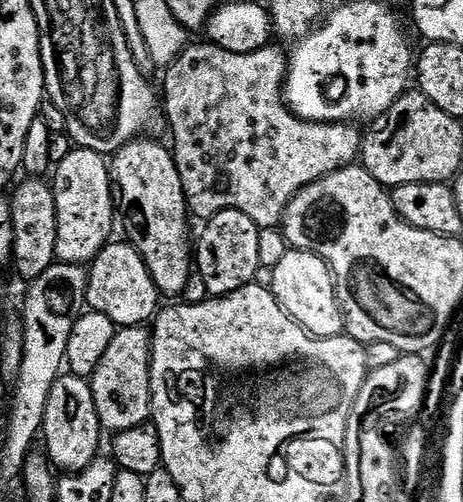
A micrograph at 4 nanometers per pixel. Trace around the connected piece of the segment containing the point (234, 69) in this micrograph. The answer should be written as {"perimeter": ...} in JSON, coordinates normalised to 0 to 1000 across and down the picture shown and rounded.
{"perimeter":[[[436,86],[438,90],[406,88],[395,100],[393,110],[380,118],[371,129],[359,131],[356,145],[361,155],[352,161],[352,185],[348,177],[348,209],[361,215],[361,241],[369,247],[369,273],[378,279],[374,287],[374,303],[378,323],[382,325],[382,341],[391,349],[391,373],[404,390],[404,412],[415,426],[421,424],[436,436],[454,436],[477,420],[495,420],[510,416],[529,428],[538,428],[538,436],[546,436],[546,444],[557,448],[562,458],[577,460],[605,446],[611,436],[611,424],[620,418],[620,406],[650,378],[667,373],[685,357],[693,357],[702,349],[728,343],[730,337],[745,337],[760,327],[778,311],[780,305],[780,265],[775,265],[765,247],[758,245],[724,245],[706,247],[695,241],[657,241],[652,233],[637,231],[629,223],[616,199],[616,163],[620,159],[620,116],[618,104],[609,106],[603,94],[585,94],[585,129],[577,129],[577,96],[557,98],[555,102],[538,102],[536,106],[505,106],[503,102],[486,102],[477,94],[454,86]]]}

